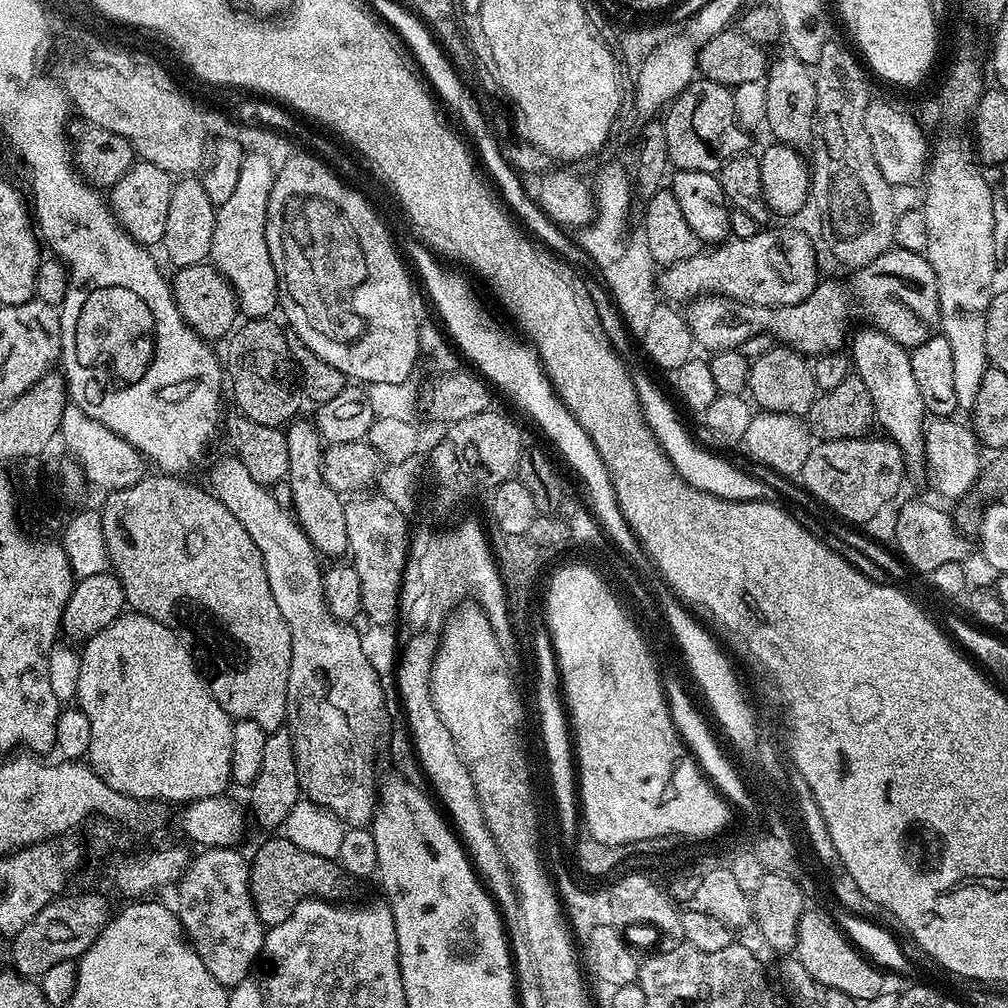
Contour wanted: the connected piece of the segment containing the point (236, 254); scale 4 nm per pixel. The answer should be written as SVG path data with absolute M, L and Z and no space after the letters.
M249 151L242 162L234 194L216 210L210 263L228 279L236 291L239 311L248 318L268 318L278 308L276 271L274 262L270 262L270 246L266 246L266 206L273 182L271 159L265 153L263 156L260 152Z

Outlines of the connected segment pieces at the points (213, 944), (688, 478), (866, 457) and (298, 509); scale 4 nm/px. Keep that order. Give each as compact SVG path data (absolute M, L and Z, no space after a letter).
M231 847L206 848L197 851L191 857L188 868L174 888L176 891L174 908L179 915L180 924L184 927L188 943L198 954L198 958L202 958L206 970L210 970L210 974L214 974L214 978L219 984L223 984L229 990L235 988L237 984L241 984L253 971L252 963L255 960L257 963L261 959L266 931L266 925L258 918L256 907L252 901L252 891L248 881L249 857L236 851L240 850Z
M636 376L633 379L633 391L639 395L639 404L648 425L655 434L660 448L670 458L676 473L695 489L702 490L714 497L721 497L726 501L766 501L773 503L779 499L780 493L776 488L767 486L757 475L744 472L726 459L710 454L698 446L690 436L685 426L680 422L675 410L663 392L646 376Z
M887 438L868 439L821 440L812 447L798 474L798 480L818 503L825 504L829 513L838 508L836 516L841 521L849 520L852 526L867 523L885 497L905 483L906 465L895 442Z
M296 418L287 425L286 435L288 437L288 475L286 481L292 495L291 511L294 513L296 523L308 537L310 542L316 547L317 553L321 557L338 556L334 558L344 558L348 556L348 539L346 538L346 514L344 513L345 501L341 493L330 490L326 486L326 478L322 474L322 458L324 457L325 445L315 423L311 419L300 420Z

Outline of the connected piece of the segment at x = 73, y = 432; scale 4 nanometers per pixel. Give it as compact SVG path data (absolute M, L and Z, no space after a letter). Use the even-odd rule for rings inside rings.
M71 402L63 411L58 436L74 458L72 460L77 464L85 481L102 488L104 492L125 489L126 486L137 484L146 475L146 461L137 448L130 446L109 427L102 426L96 419L78 410Z

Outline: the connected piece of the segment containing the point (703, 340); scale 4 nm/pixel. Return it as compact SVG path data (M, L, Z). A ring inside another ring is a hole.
M893 246L849 276L852 277L845 284L840 280L821 279L812 294L802 302L781 304L775 308L743 304L719 294L697 296L687 305L686 323L693 341L712 352L739 348L746 338L767 334L773 341L793 348L805 358L843 349L850 332L848 319L855 314L856 308L860 308L871 327L885 332L894 338L894 342L909 350L940 332L938 278L927 255Z

